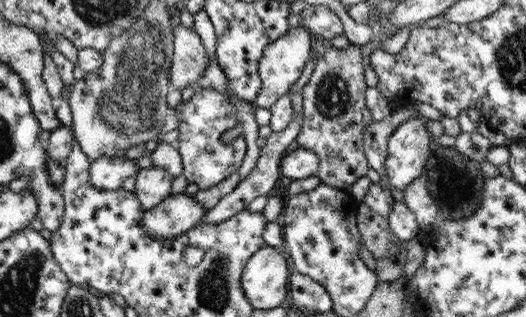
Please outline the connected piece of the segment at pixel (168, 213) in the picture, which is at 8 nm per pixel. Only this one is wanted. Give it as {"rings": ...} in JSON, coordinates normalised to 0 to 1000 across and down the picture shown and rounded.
{"rings":[[[321,615],[297,653],[278,662],[272,700],[285,748],[323,754],[376,713],[392,669],[369,618]]]}

